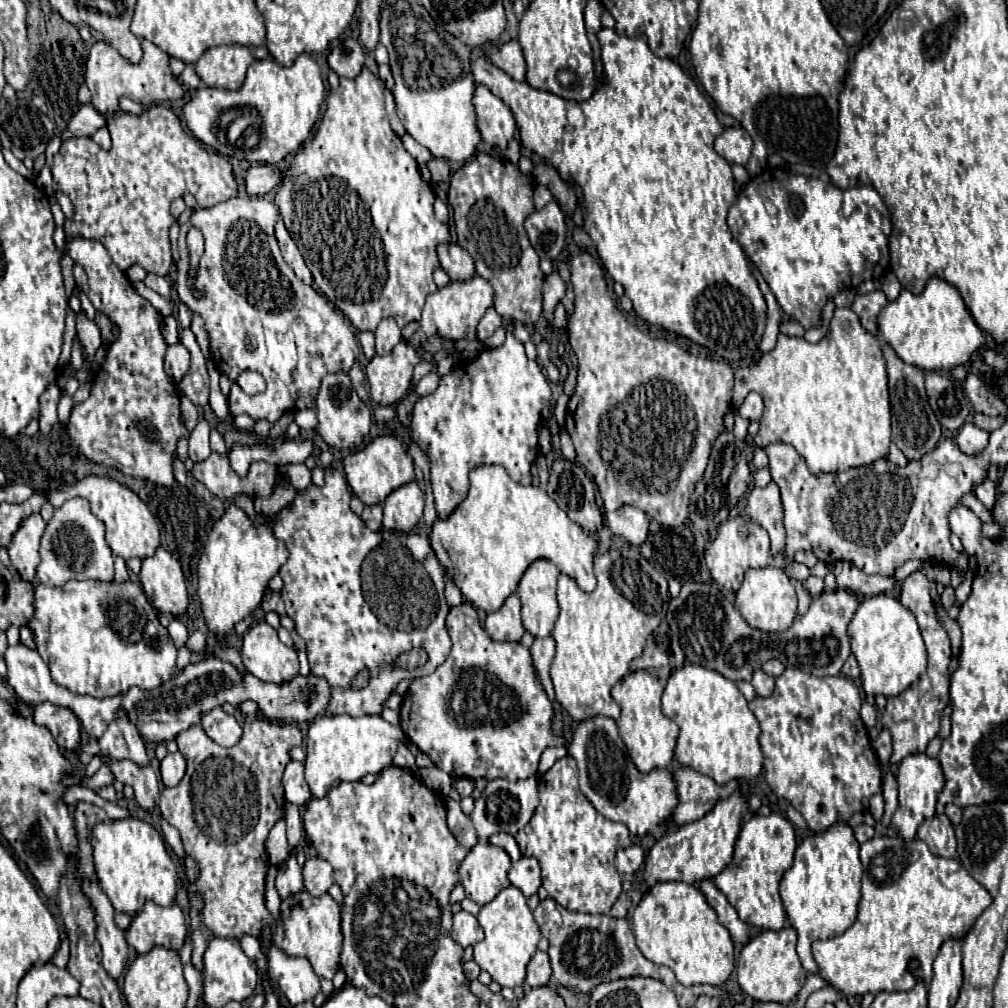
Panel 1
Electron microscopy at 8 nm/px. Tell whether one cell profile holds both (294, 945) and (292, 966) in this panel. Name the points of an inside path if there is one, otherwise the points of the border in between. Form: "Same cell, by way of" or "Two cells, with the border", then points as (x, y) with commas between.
Two cells, with the border (273, 939), (285, 953), (295, 957), (307, 957), (311, 962), (313, 971), (320, 978)

